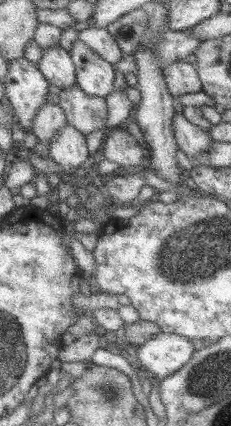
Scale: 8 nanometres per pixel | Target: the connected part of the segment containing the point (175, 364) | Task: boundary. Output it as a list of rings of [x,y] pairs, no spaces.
[[[163,332],[141,346],[137,353],[140,364],[146,368],[151,376],[159,376],[159,381],[161,381],[181,371],[192,360],[196,351],[197,346],[186,337]]]

